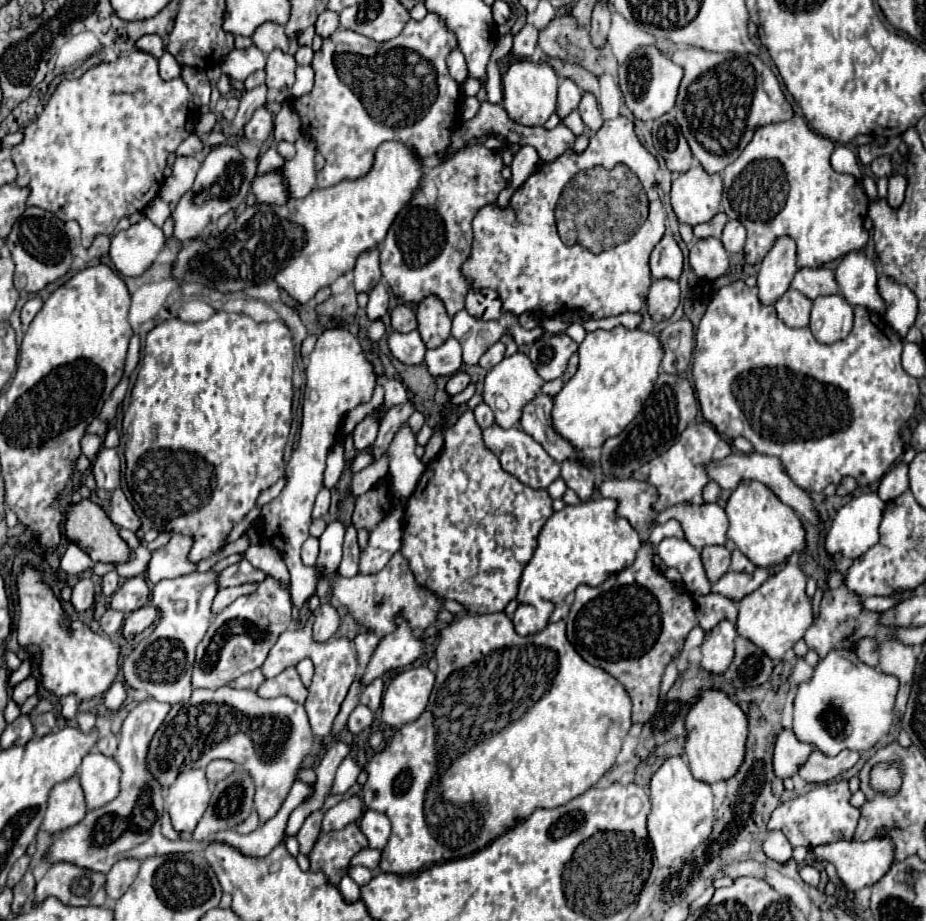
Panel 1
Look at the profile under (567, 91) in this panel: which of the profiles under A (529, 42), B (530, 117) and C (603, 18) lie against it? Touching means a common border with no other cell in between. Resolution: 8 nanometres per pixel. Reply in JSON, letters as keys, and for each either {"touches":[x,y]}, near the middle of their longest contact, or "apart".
{"A":"apart","B":{"touches":[556,96]},"C":"apart"}

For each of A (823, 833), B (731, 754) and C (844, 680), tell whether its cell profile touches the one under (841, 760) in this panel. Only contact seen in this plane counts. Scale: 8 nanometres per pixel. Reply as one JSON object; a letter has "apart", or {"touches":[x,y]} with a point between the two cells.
{"A":{"touches":[825,782]},"B":"apart","C":{"touches":[838,752]}}

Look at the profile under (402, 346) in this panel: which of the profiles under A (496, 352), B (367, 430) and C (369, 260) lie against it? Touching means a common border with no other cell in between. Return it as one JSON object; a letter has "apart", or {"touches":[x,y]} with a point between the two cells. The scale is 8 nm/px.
{"A":"apart","B":"apart","C":"apart"}

